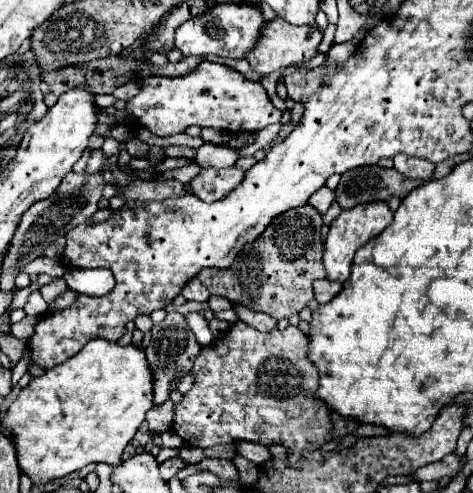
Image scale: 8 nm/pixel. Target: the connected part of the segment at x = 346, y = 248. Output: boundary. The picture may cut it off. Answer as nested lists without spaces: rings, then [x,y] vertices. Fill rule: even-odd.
[[[370,202],[368,206],[354,206],[350,210],[342,210],[340,216],[330,224],[322,264],[326,268],[326,276],[336,282],[346,282],[350,276],[350,266],[356,250],[376,238],[388,224],[392,222],[392,210],[386,202]]]

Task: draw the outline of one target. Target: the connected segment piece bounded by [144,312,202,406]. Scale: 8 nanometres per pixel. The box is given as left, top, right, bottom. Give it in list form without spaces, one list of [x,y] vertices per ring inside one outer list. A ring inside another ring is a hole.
[[[168,312],[168,316],[160,322],[152,326],[152,340],[150,344],[144,348],[146,352],[146,360],[148,360],[148,368],[152,372],[152,396],[154,396],[154,406],[160,406],[162,402],[166,402],[170,398],[170,392],[176,390],[176,384],[190,372],[194,358],[200,354],[200,346],[194,338],[194,334],[190,332],[186,320],[182,314],[178,312]]]

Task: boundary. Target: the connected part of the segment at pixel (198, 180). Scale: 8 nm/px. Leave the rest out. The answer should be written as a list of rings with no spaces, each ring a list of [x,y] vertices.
[[[230,166],[230,168],[202,168],[188,184],[190,192],[196,194],[204,202],[222,200],[230,190],[234,190],[244,180],[244,170]]]

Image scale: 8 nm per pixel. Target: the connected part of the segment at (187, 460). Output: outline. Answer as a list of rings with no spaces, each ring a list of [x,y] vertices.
[[[186,444],[186,446],[180,448],[178,458],[180,458],[184,464],[196,464],[196,462],[202,462],[202,458],[204,458],[204,450],[198,448],[198,446]]]

